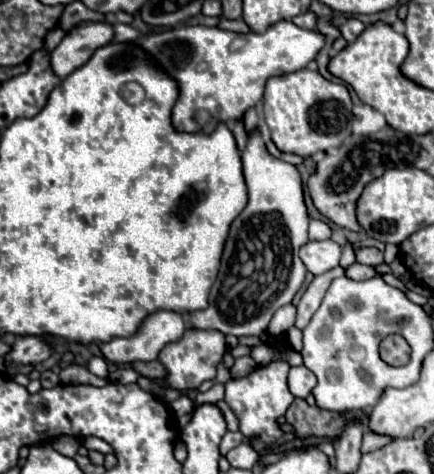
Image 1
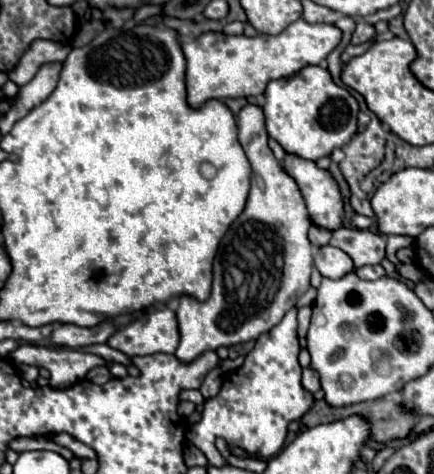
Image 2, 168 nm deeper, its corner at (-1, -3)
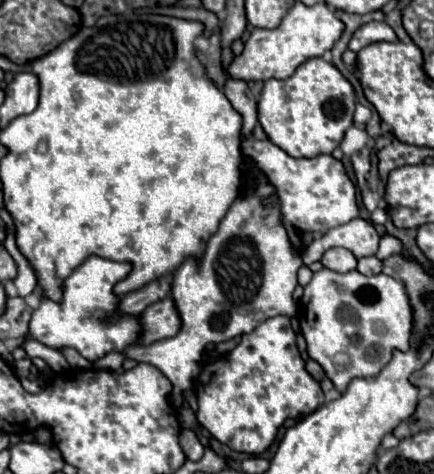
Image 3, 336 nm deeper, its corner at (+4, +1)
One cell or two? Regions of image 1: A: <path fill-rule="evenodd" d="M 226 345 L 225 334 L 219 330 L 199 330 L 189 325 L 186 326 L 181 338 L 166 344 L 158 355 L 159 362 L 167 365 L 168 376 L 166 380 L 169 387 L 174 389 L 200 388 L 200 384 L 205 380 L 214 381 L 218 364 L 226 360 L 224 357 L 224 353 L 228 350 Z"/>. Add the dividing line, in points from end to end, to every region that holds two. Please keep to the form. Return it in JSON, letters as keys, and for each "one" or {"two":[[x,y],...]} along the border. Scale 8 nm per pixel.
{"A":"one"}

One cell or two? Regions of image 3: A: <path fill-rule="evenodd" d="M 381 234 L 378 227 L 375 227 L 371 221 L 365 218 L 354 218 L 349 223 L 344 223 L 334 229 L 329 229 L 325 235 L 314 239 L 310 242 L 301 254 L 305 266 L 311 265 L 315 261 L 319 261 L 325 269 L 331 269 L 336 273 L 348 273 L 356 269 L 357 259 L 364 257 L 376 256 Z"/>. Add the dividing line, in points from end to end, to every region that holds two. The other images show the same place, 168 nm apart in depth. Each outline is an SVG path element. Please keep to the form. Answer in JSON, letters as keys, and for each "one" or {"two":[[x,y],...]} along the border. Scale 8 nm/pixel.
{"A":{"two":[[356,259],[345,248],[336,246],[329,248],[320,257],[320,261]]}}

